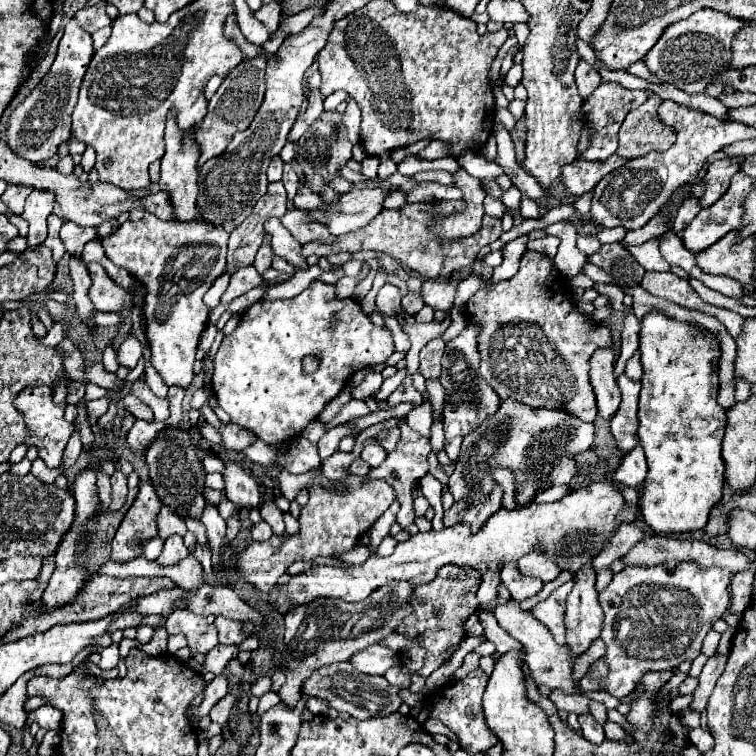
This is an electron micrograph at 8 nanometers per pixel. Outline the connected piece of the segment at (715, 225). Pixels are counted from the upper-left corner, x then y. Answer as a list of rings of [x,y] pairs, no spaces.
[[[742,170],[736,172],[726,194],[710,208],[702,208],[680,232],[684,246],[696,254],[718,242],[730,230],[738,228],[738,222],[742,222],[742,198],[750,194],[750,188],[754,188],[754,178]]]

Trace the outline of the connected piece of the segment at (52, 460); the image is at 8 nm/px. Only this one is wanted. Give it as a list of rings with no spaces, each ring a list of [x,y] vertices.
[[[36,386],[36,388],[22,390],[18,394],[18,398],[14,400],[14,406],[24,414],[26,426],[32,430],[32,436],[26,440],[26,444],[40,448],[40,458],[46,462],[48,468],[60,466],[66,442],[68,442],[70,434],[74,432],[74,424],[66,422],[66,418],[64,418],[64,406],[66,404],[54,404],[52,396],[54,396],[52,386]]]

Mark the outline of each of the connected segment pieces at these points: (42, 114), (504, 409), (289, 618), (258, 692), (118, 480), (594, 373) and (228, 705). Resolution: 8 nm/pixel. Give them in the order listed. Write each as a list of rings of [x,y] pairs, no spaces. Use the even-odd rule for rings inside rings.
[[[70,18],[64,28],[62,40],[58,44],[56,60],[50,72],[40,82],[42,86],[36,86],[30,92],[30,96],[24,98],[16,106],[16,110],[12,110],[8,130],[6,130],[10,150],[28,158],[30,162],[42,162],[42,160],[48,160],[58,150],[58,146],[70,138],[72,110],[76,106],[78,88],[92,56],[94,56],[92,36],[74,18]]]
[[[506,398],[500,402],[498,410],[478,426],[478,430],[472,430],[464,442],[462,442],[462,458],[456,462],[456,470],[450,476],[448,488],[456,502],[484,502],[486,494],[490,494],[490,488],[494,488],[496,480],[492,478],[494,468],[508,468],[514,476],[514,500],[516,506],[528,504],[536,494],[536,482],[542,476],[542,466],[554,466],[554,460],[560,456],[578,456],[586,452],[594,442],[594,422],[582,422],[574,414],[566,414],[562,408],[532,408],[518,400]]]
[[[300,606],[300,608],[296,608],[294,612],[286,614],[286,620],[284,620],[284,624],[286,624],[284,644],[288,644],[288,642],[294,638],[294,634],[296,634],[296,630],[298,630],[298,626],[300,626],[300,624],[302,624],[302,620],[304,620],[304,614],[306,614],[306,608],[304,608],[304,606]]]
[[[264,676],[264,678],[260,678],[260,680],[256,680],[252,684],[252,694],[254,696],[262,696],[262,694],[270,692],[270,688],[272,688],[272,678],[270,676]]]
[[[116,470],[116,472],[110,476],[110,480],[112,480],[112,504],[110,504],[110,510],[118,510],[118,508],[124,504],[126,494],[128,494],[126,476],[124,476],[120,470]]]
[[[598,348],[590,358],[590,384],[596,394],[598,414],[602,418],[610,418],[620,404],[620,390],[614,378],[614,348]]]
[[[228,692],[228,694],[226,694],[222,700],[218,700],[218,702],[214,704],[214,708],[210,710],[210,720],[212,720],[212,722],[218,722],[220,726],[226,726],[226,724],[228,724],[228,718],[230,718],[234,706],[236,706],[236,702],[238,702],[238,696],[236,696],[234,692]]]

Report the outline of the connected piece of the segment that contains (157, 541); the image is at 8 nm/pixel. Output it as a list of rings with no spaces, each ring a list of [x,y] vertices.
[[[150,538],[150,542],[146,542],[146,546],[142,546],[142,556],[148,560],[158,558],[160,552],[162,552],[162,538]]]

